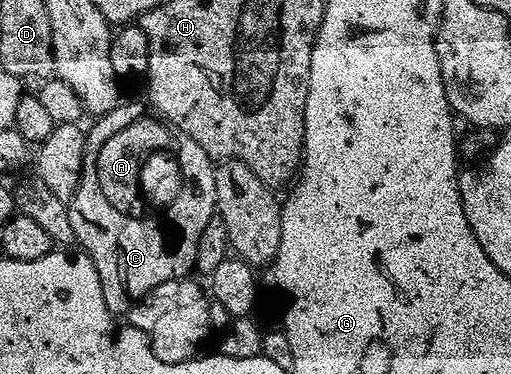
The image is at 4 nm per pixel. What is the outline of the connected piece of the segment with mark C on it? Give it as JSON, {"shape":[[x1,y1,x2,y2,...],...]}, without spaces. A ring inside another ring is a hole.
{"shape":[[186,136,182,139,182,155,183,166,185,172,180,176,180,183,182,183,182,220,180,219,162,219,157,223,154,217,148,217,143,223,130,223,130,219,122,219,122,215,118,215,118,211,110,211,110,207,106,207,106,199,102,199,102,191,98,191,98,183,94,183,94,163,90,163,90,159,94,159,94,155,84,155,82,162,82,176,78,182,76,193,68,200,70,209,70,220,72,221,72,229,74,230,74,238,77,246,85,254,89,255,91,261,96,265,96,273,100,277,100,285,102,286,102,296,108,305,108,309,116,317,122,317,129,312,132,303,140,302,143,297,147,295,152,289,156,289,156,285,164,285,164,281,172,281,173,279,181,279,189,276,194,271,194,262,196,261,196,241,200,241,200,233,204,233,204,225,208,225,208,221,216,213,218,202,216,201,216,177,214,176,214,168,216,166,215,160,208,157,208,153,204,153,204,149,200,149,200,145,196,145,196,141,192,141,192,137]]}

